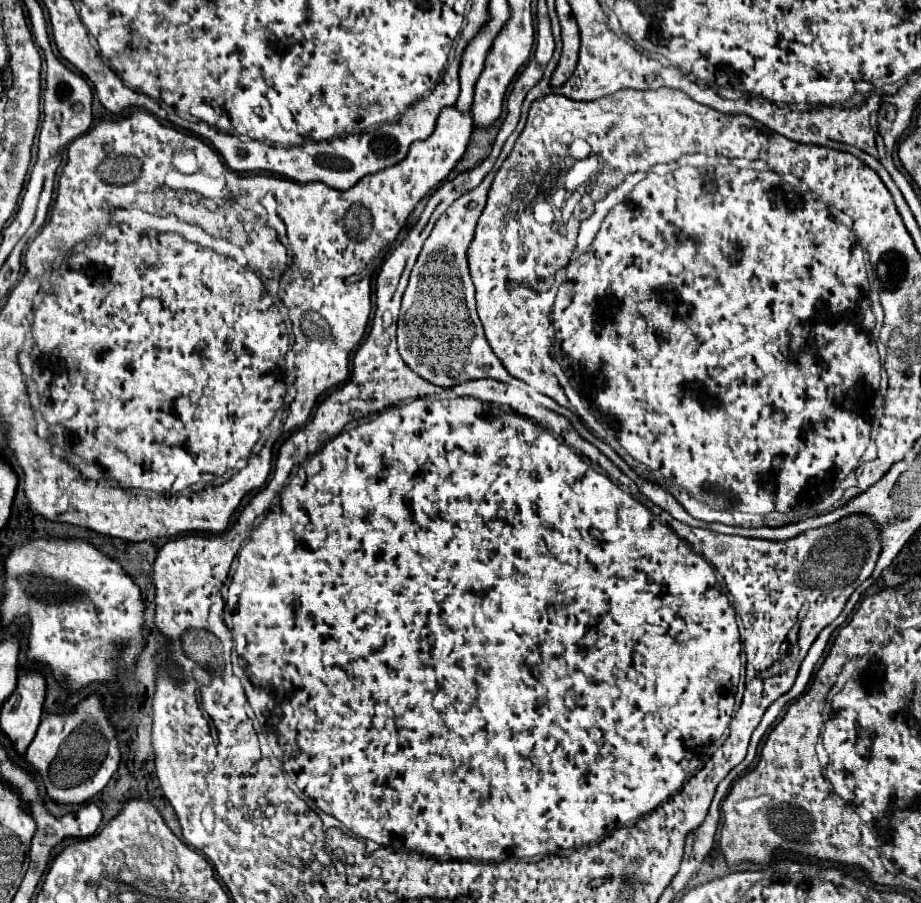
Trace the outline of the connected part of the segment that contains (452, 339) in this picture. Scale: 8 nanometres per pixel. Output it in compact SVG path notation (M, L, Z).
M519 124L513 136L505 142L493 170L485 176L485 180L475 190L455 200L447 208L447 212L437 220L411 270L409 286L403 294L399 322L397 322L399 354L413 372L417 372L427 382L443 388L451 388L455 384L467 380L479 380L479 378L493 378L511 386L525 388L525 382L513 378L489 348L489 342L485 338L483 326L477 316L475 286L471 282L469 264L467 264L467 250L475 238L475 226L485 208L487 192L491 188L493 176L503 164L503 160L509 156L509 152L513 150L513 144L521 128L523 124Z

